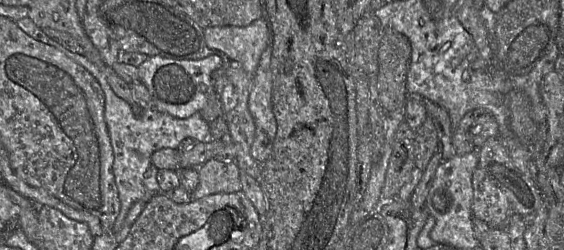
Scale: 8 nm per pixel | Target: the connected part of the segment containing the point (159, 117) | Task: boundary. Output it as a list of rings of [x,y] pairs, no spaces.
[[[29,16],[16,21],[16,24],[34,39],[59,49],[65,55],[82,65],[94,76],[103,90],[105,96],[104,119],[113,148],[113,174],[121,202],[121,210],[113,225],[113,232],[115,234],[122,228],[127,213],[135,202],[142,200],[147,203],[156,194],[160,193],[157,182],[158,169],[152,163],[152,154],[163,148],[179,149],[182,141],[186,138],[193,139],[196,142],[207,141],[210,138],[209,124],[202,118],[200,113],[195,113],[188,118],[182,119],[160,112],[152,107],[152,105],[151,107],[146,107],[142,115],[136,116],[132,111],[131,105],[114,93],[105,74],[86,56],[70,52],[59,45],[48,37],[42,28],[37,26]]]

